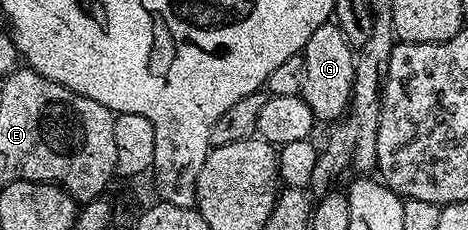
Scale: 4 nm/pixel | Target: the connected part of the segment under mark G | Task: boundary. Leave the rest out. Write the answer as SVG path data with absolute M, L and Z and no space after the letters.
M332 20L323 22L314 28L314 32L310 32L310 40L306 40L302 53L306 60L306 84L302 95L305 104L316 117L317 123L332 124L343 119L352 100L356 54L342 34L342 28Z

